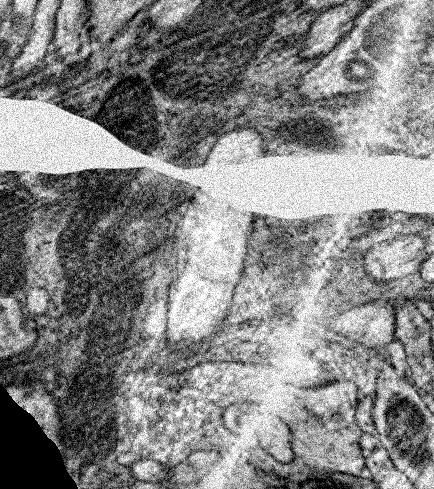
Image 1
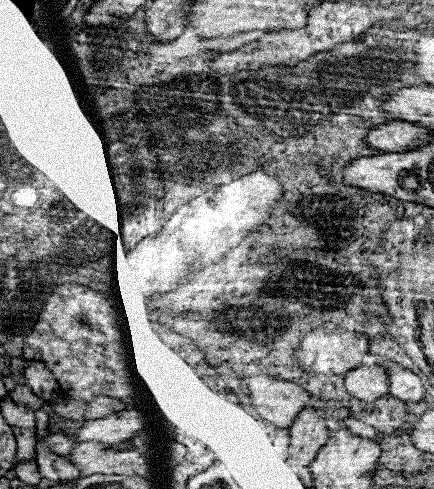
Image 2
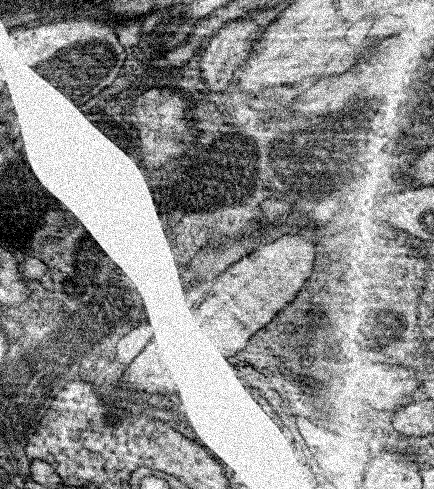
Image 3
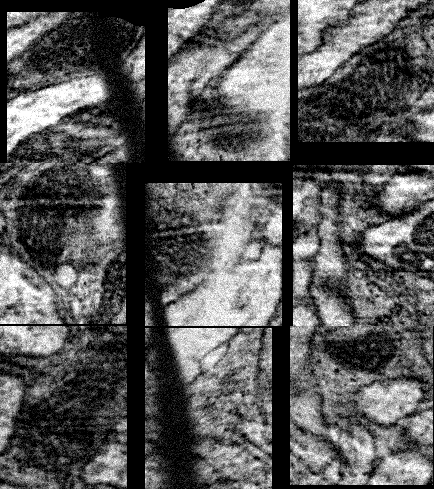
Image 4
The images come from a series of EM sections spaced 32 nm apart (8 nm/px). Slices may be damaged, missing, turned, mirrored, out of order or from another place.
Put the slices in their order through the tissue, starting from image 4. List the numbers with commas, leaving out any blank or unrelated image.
4, 3, 1, 2

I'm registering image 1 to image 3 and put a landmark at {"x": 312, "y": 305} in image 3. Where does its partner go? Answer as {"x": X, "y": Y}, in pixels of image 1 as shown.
{"x": 273, "y": 229}

